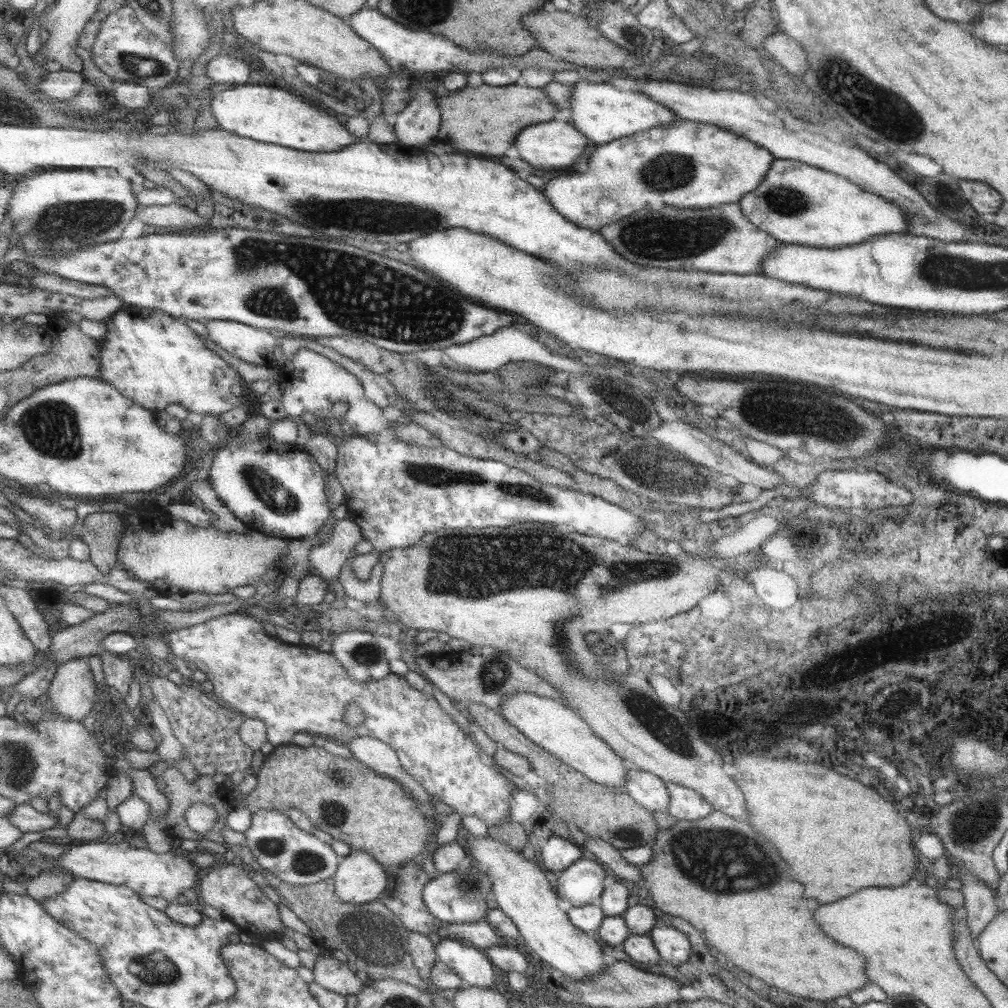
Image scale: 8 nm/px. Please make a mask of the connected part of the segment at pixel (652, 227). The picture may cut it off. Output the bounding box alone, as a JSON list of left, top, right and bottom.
[599,202,782,274]

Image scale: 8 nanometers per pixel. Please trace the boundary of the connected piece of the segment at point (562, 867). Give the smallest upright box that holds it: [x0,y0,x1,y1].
[541,836,582,875]

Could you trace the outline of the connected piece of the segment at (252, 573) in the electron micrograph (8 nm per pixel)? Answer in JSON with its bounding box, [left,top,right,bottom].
[119,521,290,595]

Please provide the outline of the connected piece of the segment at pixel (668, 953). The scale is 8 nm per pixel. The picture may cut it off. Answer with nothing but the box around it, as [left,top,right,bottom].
[648,926,692,966]

